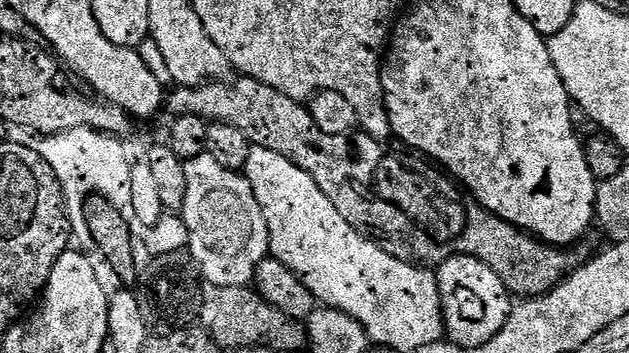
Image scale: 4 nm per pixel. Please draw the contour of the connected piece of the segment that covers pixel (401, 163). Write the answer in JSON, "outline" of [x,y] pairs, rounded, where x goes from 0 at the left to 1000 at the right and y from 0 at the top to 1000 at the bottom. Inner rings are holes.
{"outline":[[[380,212],[375,221],[369,241],[359,241],[362,232],[350,224],[315,241],[310,252],[280,249],[267,272],[266,306],[277,329],[313,326],[331,348],[377,360],[377,371],[383,371],[383,382],[390,382],[390,394],[396,394],[404,419],[440,428],[440,439],[479,473],[479,484],[490,490],[498,518],[504,518],[504,530],[517,541],[536,609],[542,609],[542,620],[548,620],[548,632],[555,632],[555,643],[568,652],[579,677],[606,700],[606,711],[625,722],[625,734],[661,756],[696,756],[722,725],[750,728],[768,745],[784,779],[790,779],[808,833],[820,844],[825,839],[825,847],[862,841],[936,734],[936,717],[921,705],[922,700],[865,694],[857,674],[808,626],[798,626],[754,567],[741,555],[728,558],[723,550],[725,516],[703,476],[680,462],[671,442],[641,416],[620,422],[620,408],[603,399],[598,388],[585,388],[576,371],[563,382],[517,382],[517,371],[510,371],[498,348],[493,306],[486,295],[474,297],[467,272],[445,263],[442,252],[402,218]]]}

